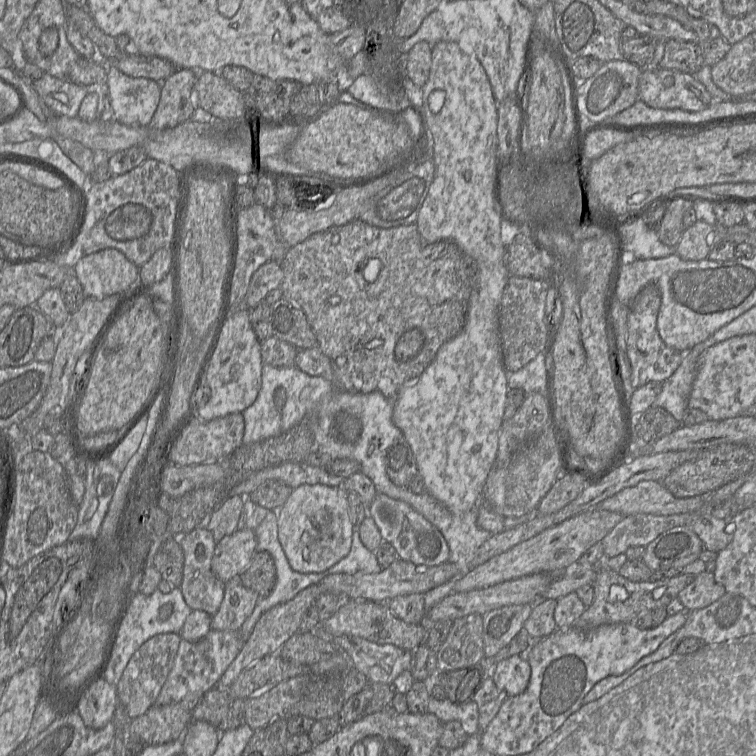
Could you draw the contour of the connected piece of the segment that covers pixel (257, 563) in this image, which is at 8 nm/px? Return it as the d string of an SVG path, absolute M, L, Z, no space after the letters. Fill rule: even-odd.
M266 551L256 552L250 564L240 574L241 583L256 592L260 598L271 594L276 579L274 559Z

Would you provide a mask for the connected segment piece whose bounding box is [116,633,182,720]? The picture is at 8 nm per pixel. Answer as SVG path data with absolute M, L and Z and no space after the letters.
M178 633L158 634L146 642L129 660L118 684L116 692L131 720L146 713L156 703L156 699L174 664L181 636Z

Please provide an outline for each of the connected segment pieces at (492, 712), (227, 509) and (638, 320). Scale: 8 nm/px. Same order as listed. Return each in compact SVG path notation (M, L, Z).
M491 676L484 680L483 685L474 696L479 712L478 724L480 733L487 729L499 712L506 697L506 694L496 686Z
M235 495L224 499L208 517L206 528L212 533L217 543L237 530L243 509L243 498Z
M654 285L646 286L630 306L627 322L627 357L631 368L631 384L634 389L648 382L664 382L680 365L686 352L672 349L661 340L656 329L660 307L659 292Z

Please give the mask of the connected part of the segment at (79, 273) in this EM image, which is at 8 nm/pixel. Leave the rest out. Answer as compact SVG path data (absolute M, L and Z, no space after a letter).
M115 248L82 257L72 269L85 298L103 299L121 294L139 282L139 267Z

